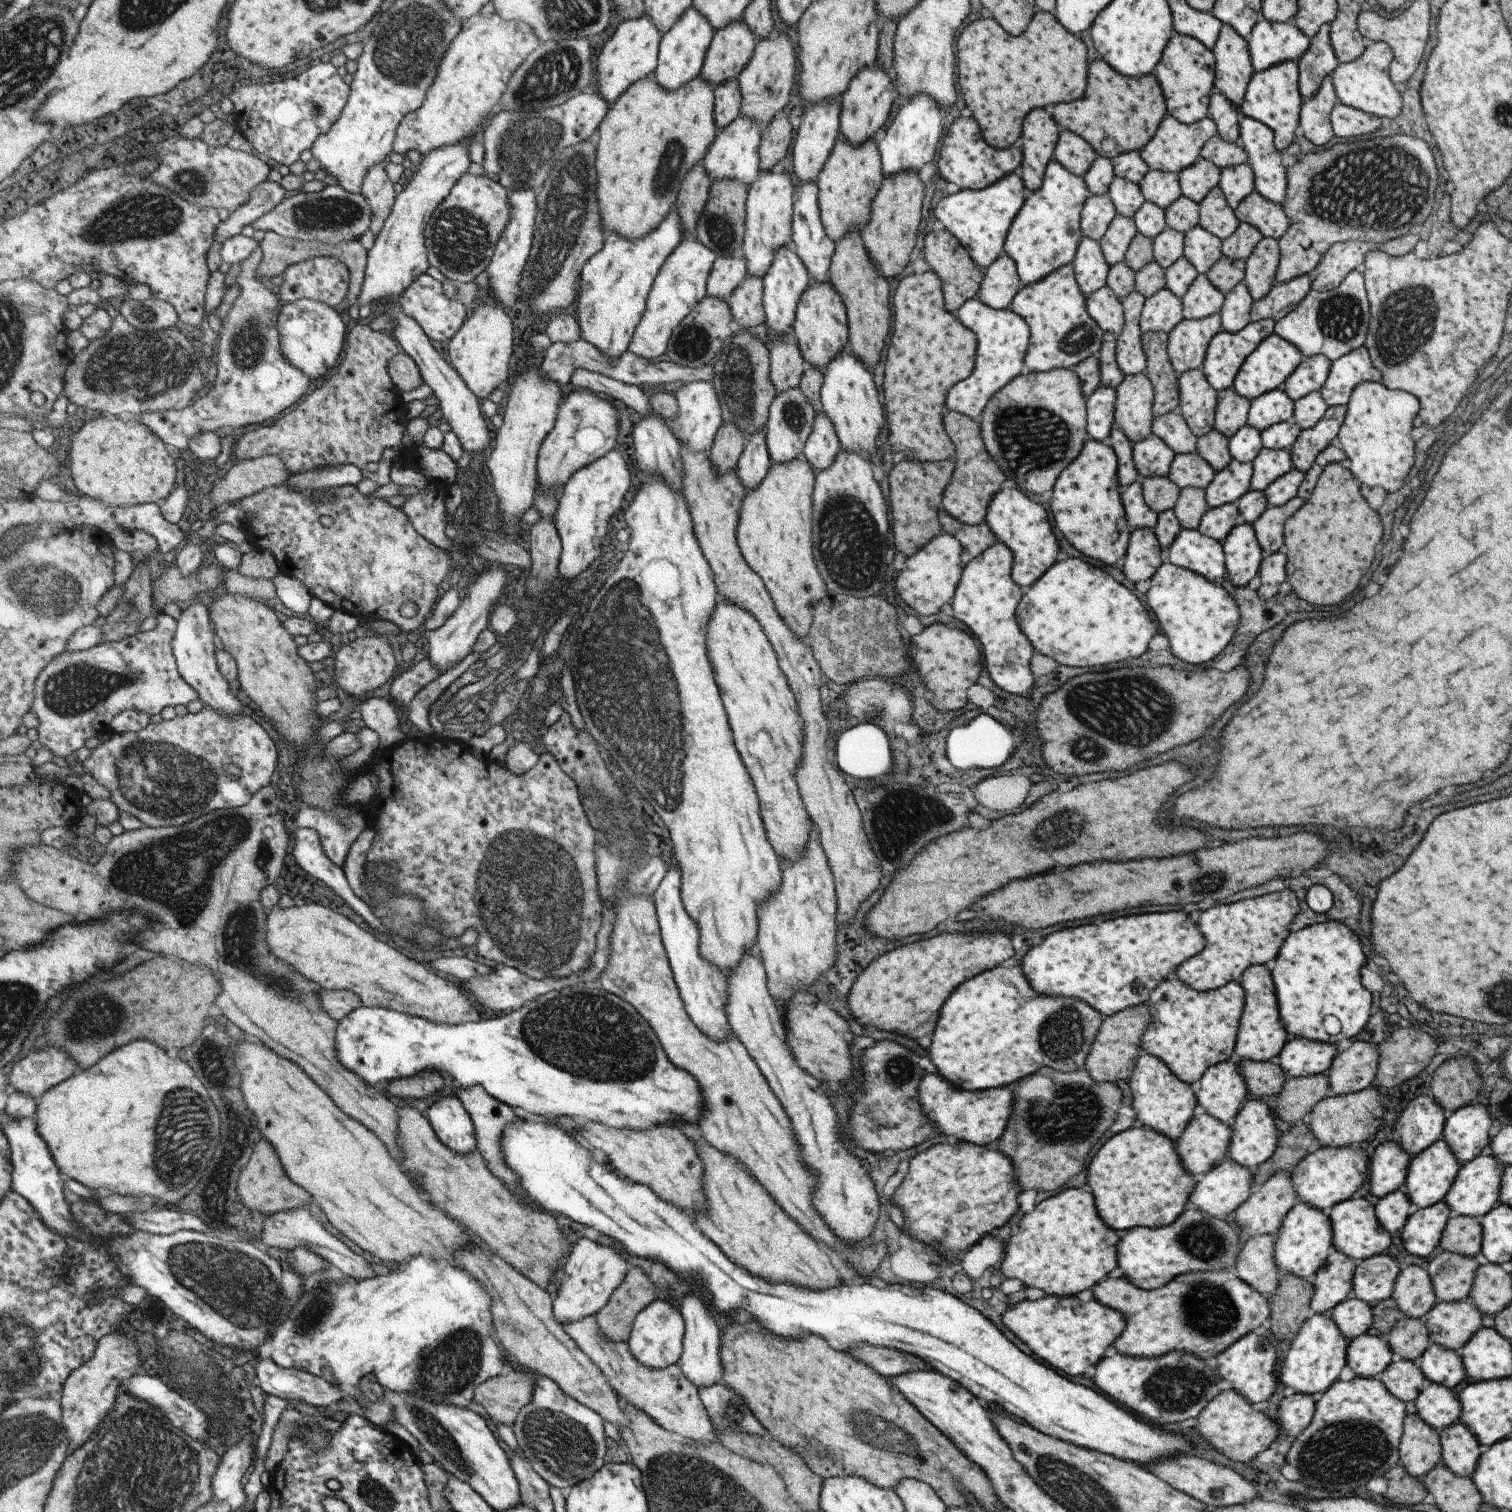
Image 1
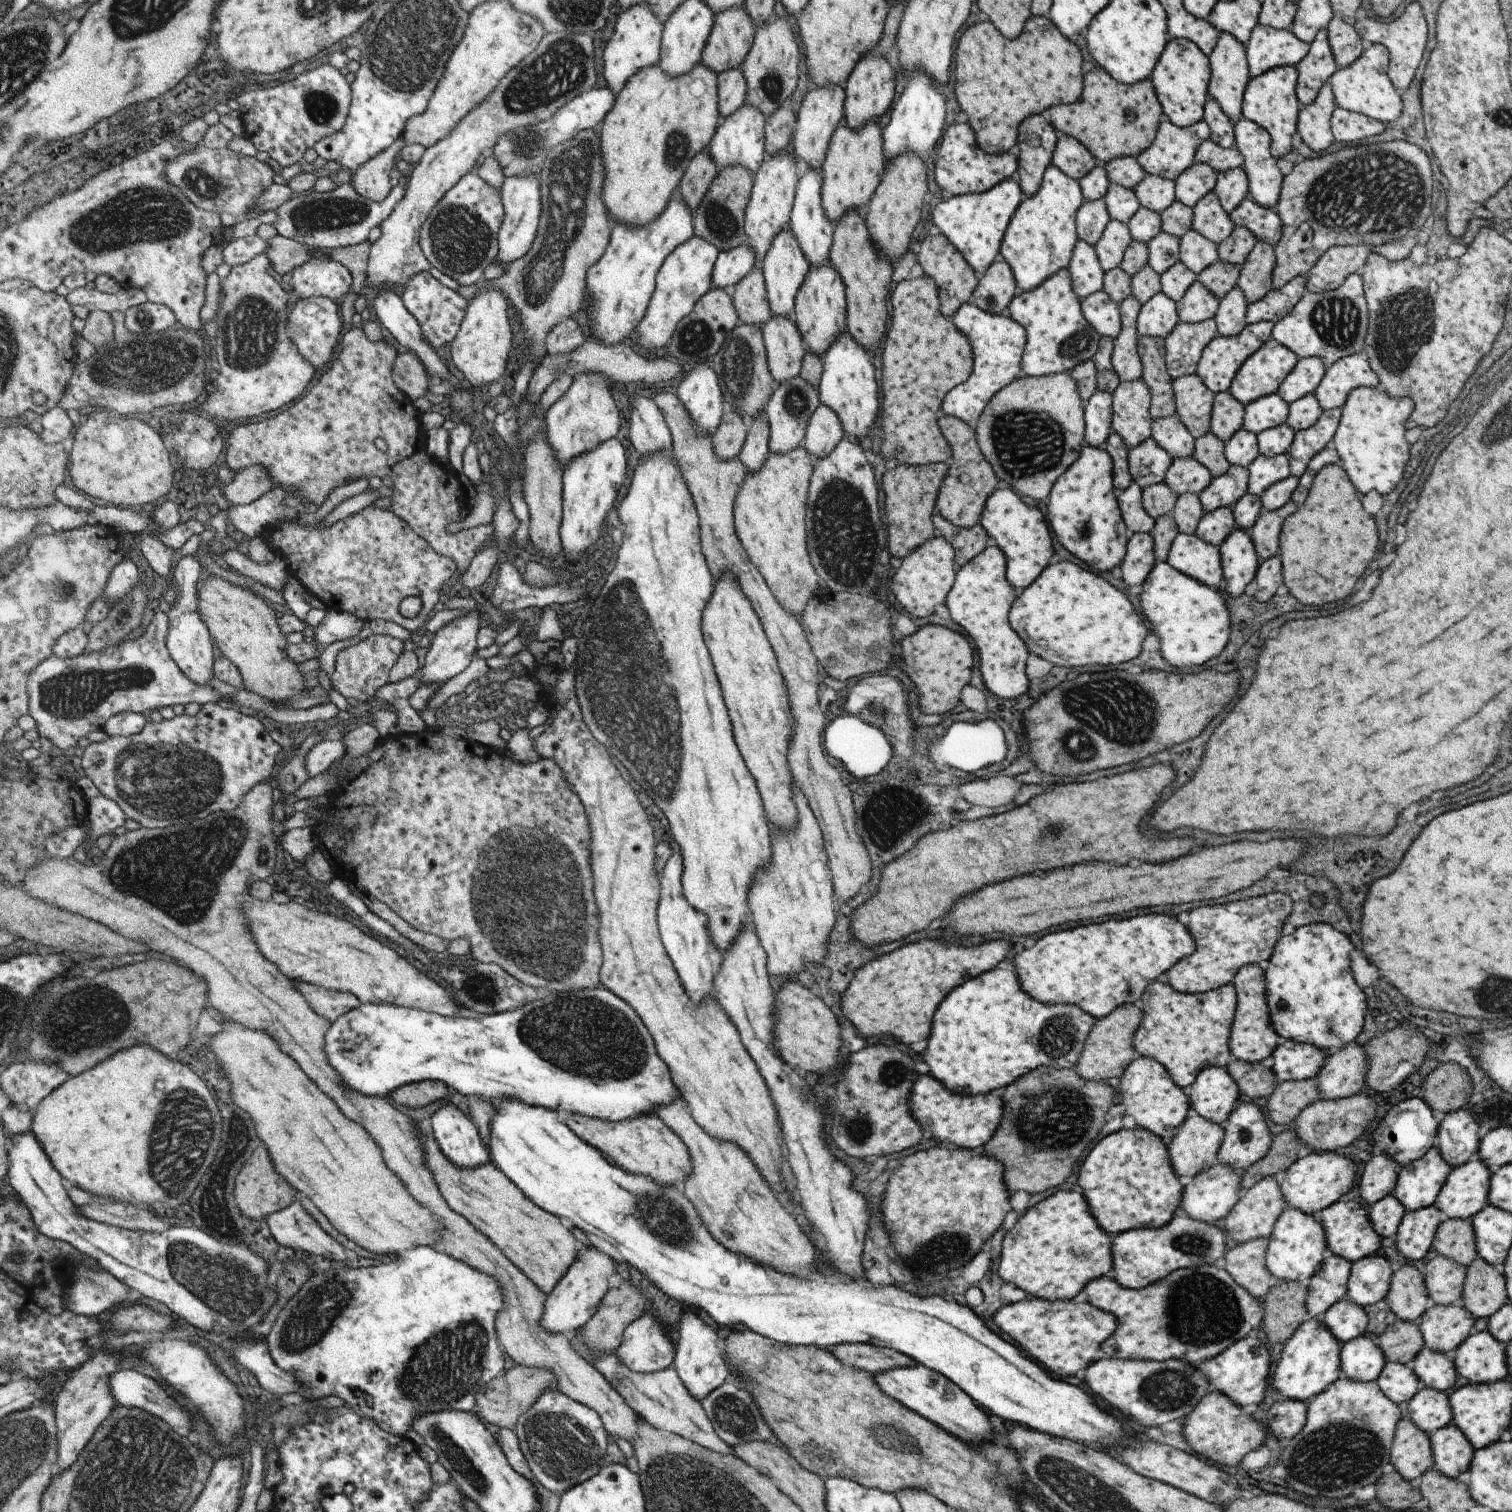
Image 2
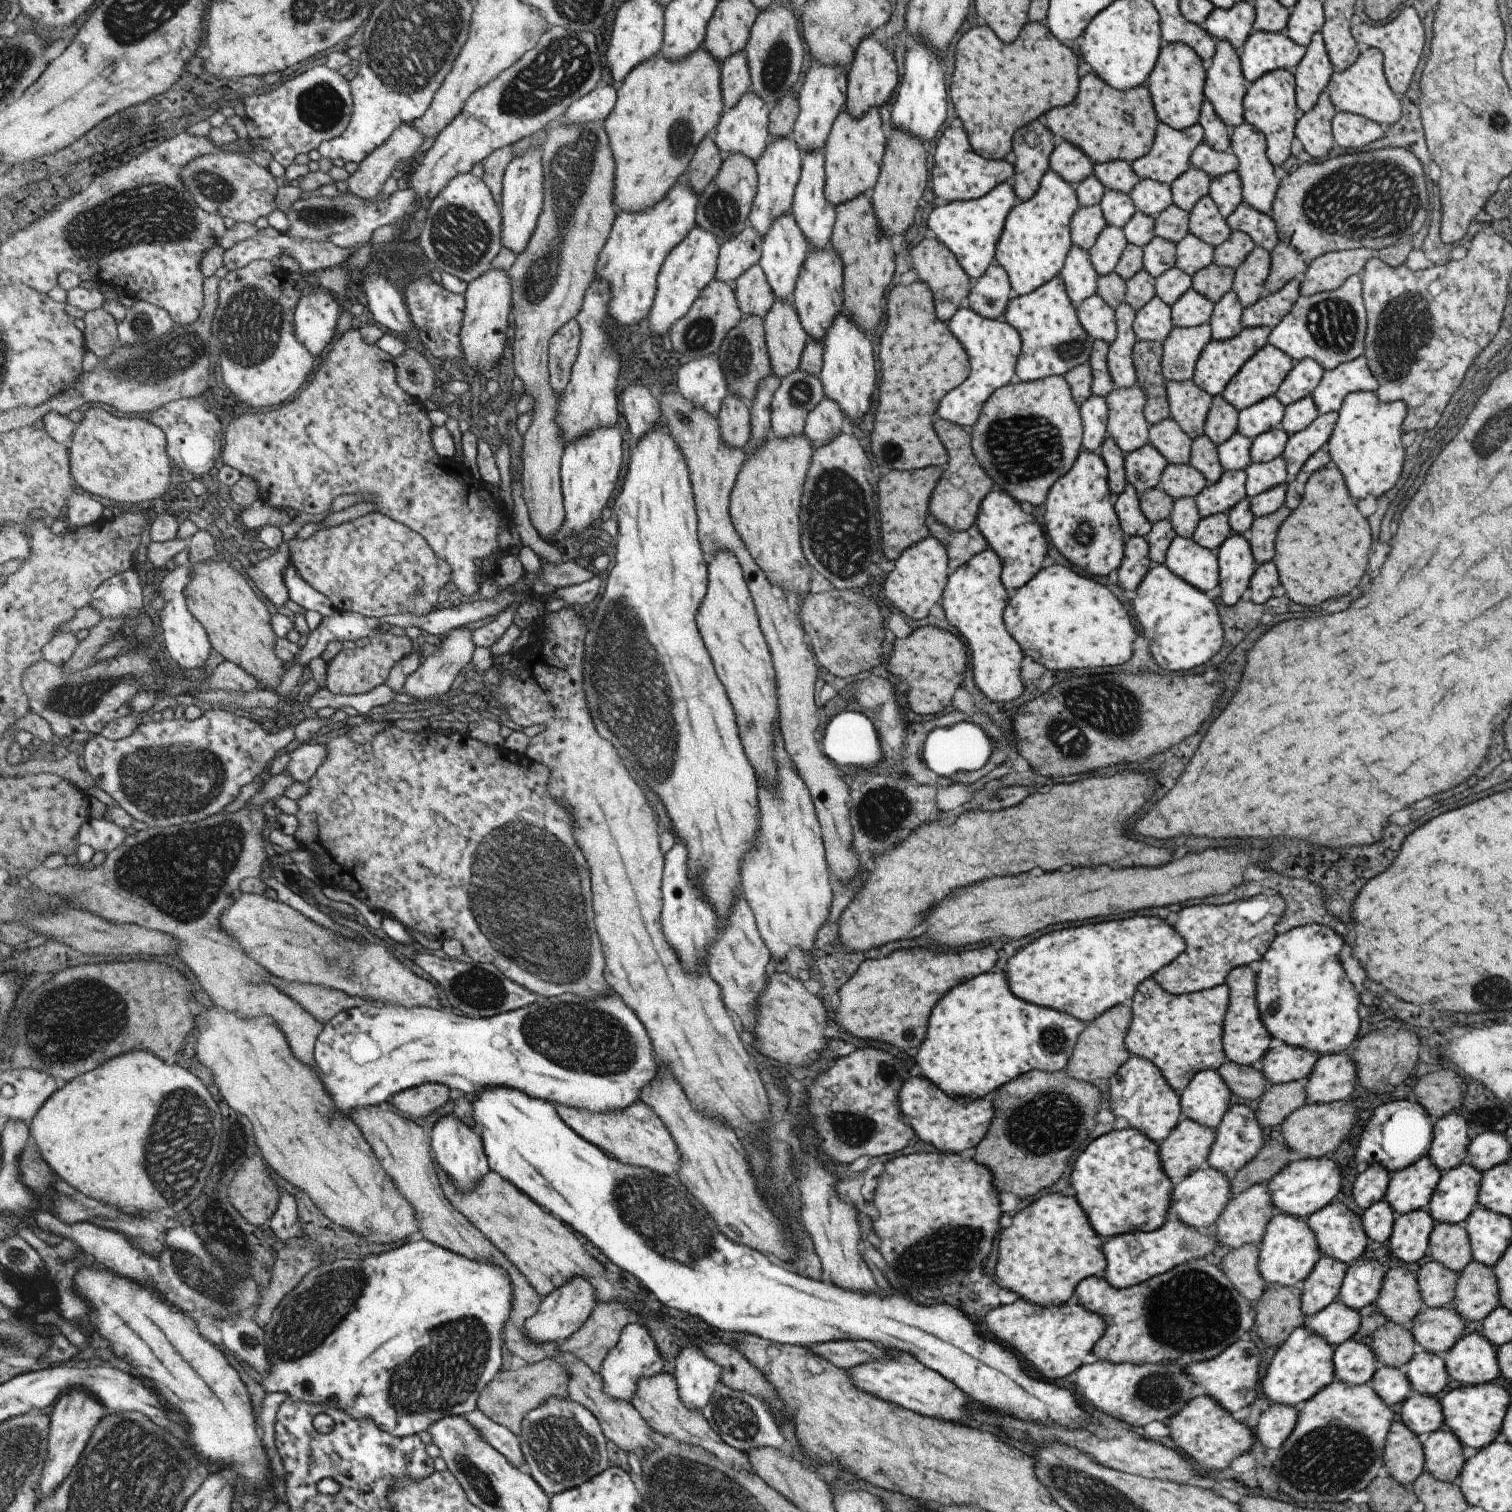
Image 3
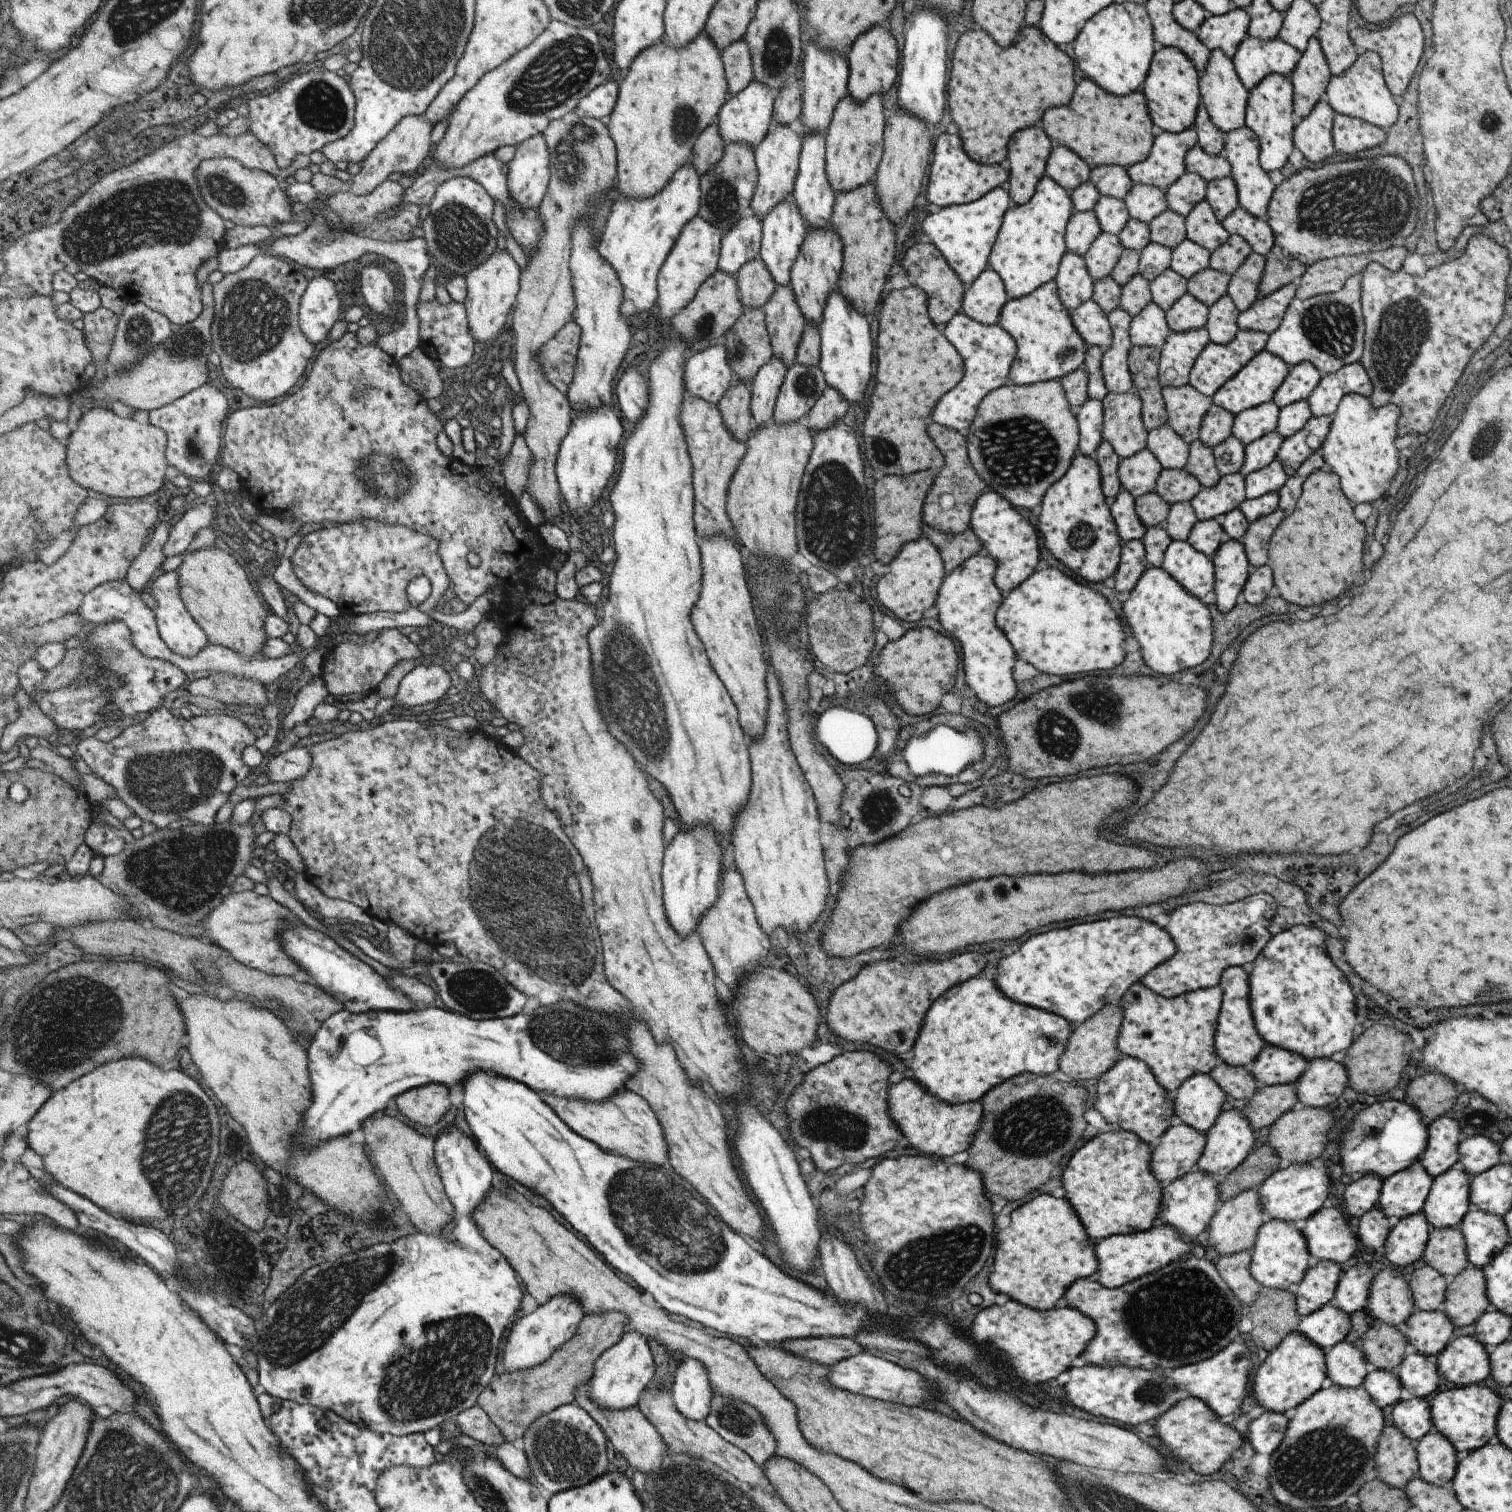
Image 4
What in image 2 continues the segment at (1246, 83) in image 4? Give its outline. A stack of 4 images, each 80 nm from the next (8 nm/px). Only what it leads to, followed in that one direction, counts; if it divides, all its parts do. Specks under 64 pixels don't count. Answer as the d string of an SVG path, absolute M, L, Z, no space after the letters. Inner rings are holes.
M1257 23L1244 44L1250 78L1270 68L1294 67L1307 54L1309 45L1289 32L1289 29L1276 29Z

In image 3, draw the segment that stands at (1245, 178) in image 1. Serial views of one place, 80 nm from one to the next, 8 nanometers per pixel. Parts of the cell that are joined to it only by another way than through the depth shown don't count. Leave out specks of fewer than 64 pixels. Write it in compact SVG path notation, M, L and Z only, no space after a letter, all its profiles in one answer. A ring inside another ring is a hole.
M1235 171L1211 178L1208 195L1214 200L1220 215L1226 219L1242 201L1241 181Z

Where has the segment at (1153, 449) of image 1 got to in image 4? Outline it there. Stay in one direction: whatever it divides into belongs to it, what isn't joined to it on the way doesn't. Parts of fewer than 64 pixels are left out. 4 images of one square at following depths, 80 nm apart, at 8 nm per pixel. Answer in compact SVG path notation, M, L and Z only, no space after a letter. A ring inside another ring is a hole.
M1147 447L1118 462L1118 479L1121 488L1131 493L1133 498L1154 490L1157 475L1162 466Z

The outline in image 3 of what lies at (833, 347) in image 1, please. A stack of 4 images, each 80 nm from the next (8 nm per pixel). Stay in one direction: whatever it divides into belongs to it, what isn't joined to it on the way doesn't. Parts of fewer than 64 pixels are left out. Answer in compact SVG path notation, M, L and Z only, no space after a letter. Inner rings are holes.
M823 246L823 250L809 248L809 254L799 268L790 302L808 338L822 341L833 318L844 312L842 299L842 265L839 256L829 246Z

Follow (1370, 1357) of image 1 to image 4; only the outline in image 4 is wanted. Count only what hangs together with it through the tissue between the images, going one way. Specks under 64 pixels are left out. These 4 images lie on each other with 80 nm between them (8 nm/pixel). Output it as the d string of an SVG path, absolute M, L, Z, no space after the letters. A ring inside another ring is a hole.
M1338 1342L1324 1359L1327 1383L1340 1387L1358 1387L1370 1369L1357 1343Z

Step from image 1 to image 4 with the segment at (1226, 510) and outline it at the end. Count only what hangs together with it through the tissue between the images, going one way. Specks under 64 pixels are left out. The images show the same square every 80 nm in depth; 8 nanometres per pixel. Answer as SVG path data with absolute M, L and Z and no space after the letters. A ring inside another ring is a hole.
M1207 519L1204 521L1195 521L1191 527L1186 541L1200 553L1208 557L1214 554L1218 546L1229 539L1226 532L1223 532L1218 519Z

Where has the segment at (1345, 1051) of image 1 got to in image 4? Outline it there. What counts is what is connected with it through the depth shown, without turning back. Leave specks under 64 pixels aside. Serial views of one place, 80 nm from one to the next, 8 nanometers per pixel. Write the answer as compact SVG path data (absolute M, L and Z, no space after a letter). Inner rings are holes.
M1339 1058L1311 1059L1306 1069L1295 1082L1298 1101L1304 1107L1324 1107L1333 1102L1337 1097L1344 1096L1343 1091L1348 1086L1346 1068L1339 1062Z

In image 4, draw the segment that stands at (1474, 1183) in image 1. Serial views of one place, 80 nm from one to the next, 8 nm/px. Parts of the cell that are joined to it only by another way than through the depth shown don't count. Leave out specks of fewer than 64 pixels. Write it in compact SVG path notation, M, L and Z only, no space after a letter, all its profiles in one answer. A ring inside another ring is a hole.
M1458 1165L1433 1179L1421 1208L1431 1228L1458 1226L1469 1209L1469 1180L1468 1174Z

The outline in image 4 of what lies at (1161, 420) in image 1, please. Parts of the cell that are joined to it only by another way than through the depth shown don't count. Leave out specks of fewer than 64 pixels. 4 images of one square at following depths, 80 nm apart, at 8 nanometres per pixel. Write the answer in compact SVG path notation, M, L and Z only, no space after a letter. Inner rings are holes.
M1167 423L1147 432L1146 447L1163 469L1183 469L1188 459L1188 445Z

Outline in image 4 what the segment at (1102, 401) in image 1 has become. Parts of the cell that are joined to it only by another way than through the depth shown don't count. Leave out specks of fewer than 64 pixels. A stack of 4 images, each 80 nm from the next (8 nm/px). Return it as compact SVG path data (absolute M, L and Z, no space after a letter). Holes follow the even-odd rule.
M1088 397L1074 413L1078 426L1077 452L1088 457L1093 456L1094 450L1102 441L1102 402Z

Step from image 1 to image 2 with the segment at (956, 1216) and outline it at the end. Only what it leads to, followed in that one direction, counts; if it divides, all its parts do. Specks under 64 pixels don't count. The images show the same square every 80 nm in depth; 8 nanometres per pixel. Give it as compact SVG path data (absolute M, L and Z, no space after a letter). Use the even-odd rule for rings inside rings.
M944 1145L915 1152L899 1162L897 1168L885 1180L886 1186L879 1198L885 1203L883 1217L891 1230L891 1244L897 1256L903 1260L909 1272L939 1274L963 1266L971 1260L985 1240L991 1235L1011 1210L1006 1184L1003 1182L1003 1168L991 1156L975 1154L963 1148Z

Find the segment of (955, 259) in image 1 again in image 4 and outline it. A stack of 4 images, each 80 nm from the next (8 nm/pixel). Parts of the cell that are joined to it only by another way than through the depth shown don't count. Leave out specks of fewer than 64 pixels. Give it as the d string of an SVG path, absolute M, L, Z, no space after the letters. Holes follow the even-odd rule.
M931 242L913 244L906 250L905 255L901 256L899 261L907 274L910 284L919 287L926 295L926 309L932 323L944 326L960 310L962 305L965 286L959 280L959 277L951 270L943 255Z

